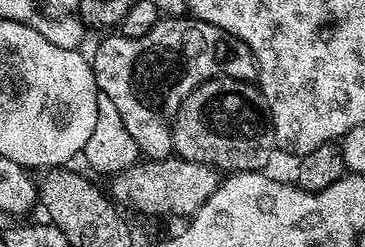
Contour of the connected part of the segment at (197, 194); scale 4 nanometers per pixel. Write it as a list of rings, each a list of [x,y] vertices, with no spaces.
[[[172,156],[154,160],[140,160],[134,166],[125,168],[110,179],[109,194],[116,203],[124,206],[135,205],[143,214],[184,214],[190,216],[198,212],[201,204],[213,196],[221,181],[220,171],[214,166],[200,162],[186,162]]]

